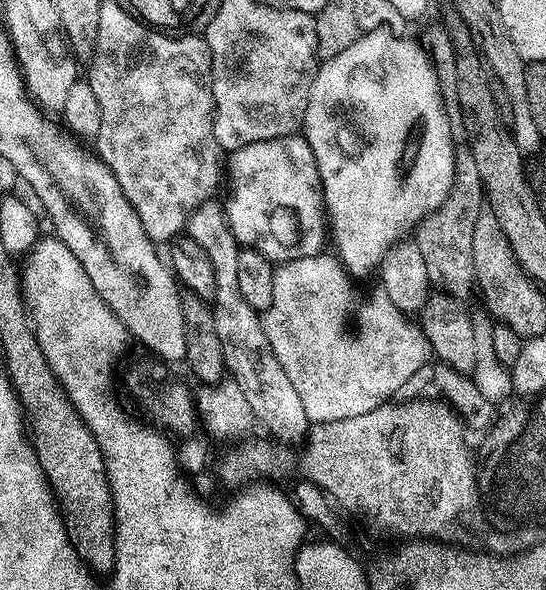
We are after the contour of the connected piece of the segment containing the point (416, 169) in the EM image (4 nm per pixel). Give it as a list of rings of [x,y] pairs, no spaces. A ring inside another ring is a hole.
[[[364,31],[348,49],[336,53],[336,57],[325,60],[314,72],[312,89],[308,93],[308,109],[304,113],[301,134],[308,141],[316,157],[316,169],[322,182],[322,200],[326,203],[326,214],[332,226],[332,243],[338,246],[337,258],[351,276],[366,275],[379,266],[387,248],[403,233],[410,233],[417,228],[425,215],[430,215],[446,199],[454,184],[454,152],[456,136],[450,128],[450,118],[446,112],[443,84],[438,84],[438,75],[434,72],[434,63],[426,56],[426,51],[406,35],[395,35],[393,31]]]

